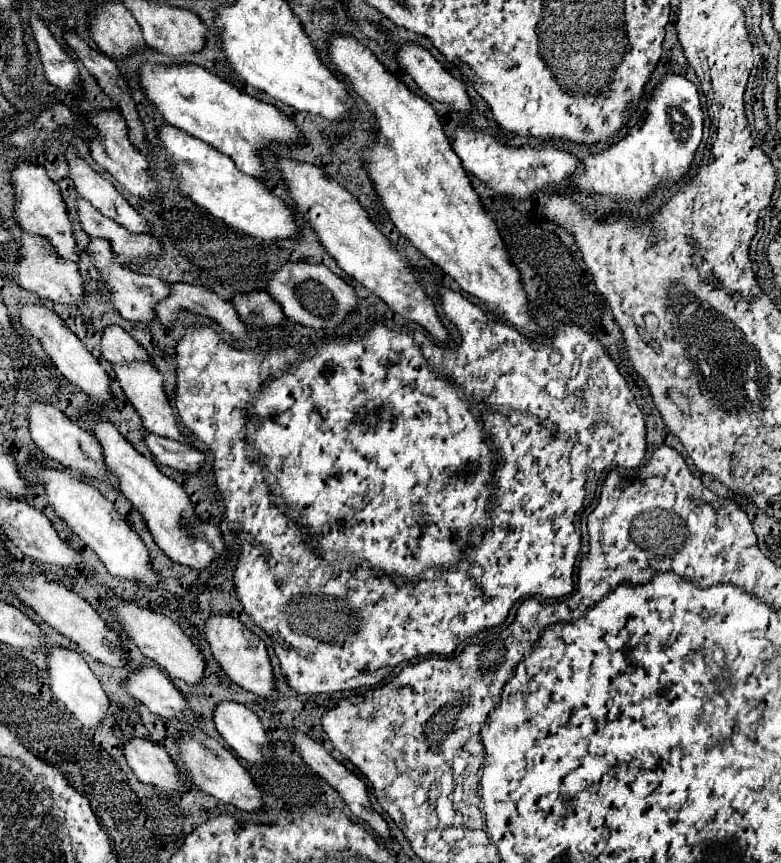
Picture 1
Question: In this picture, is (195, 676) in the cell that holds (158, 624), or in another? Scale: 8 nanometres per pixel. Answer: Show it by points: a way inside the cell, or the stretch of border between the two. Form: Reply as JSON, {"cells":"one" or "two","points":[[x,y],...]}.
{"cells":"one","points":[[176,650]]}

